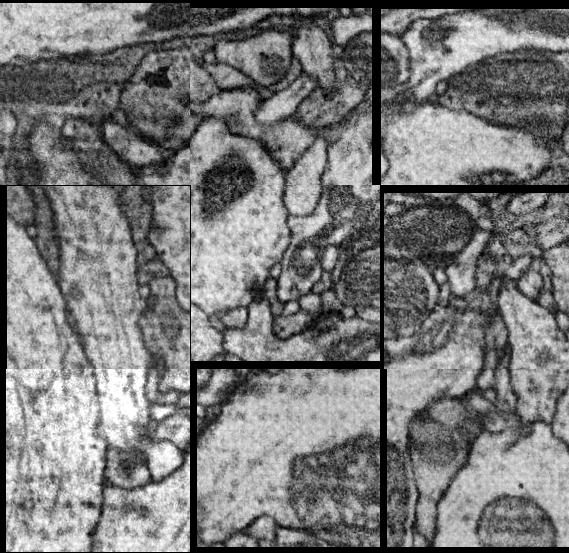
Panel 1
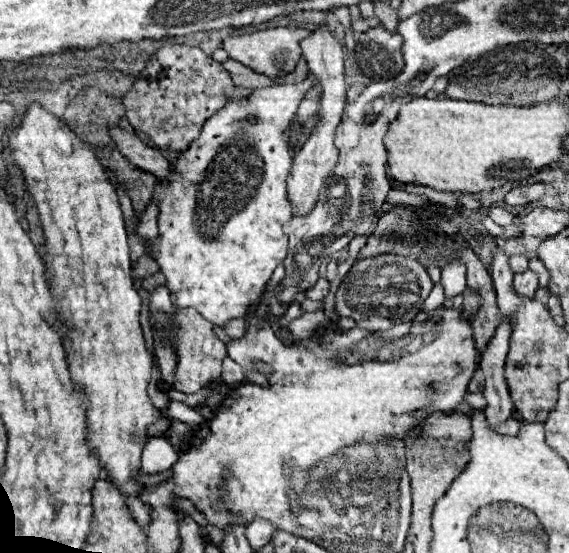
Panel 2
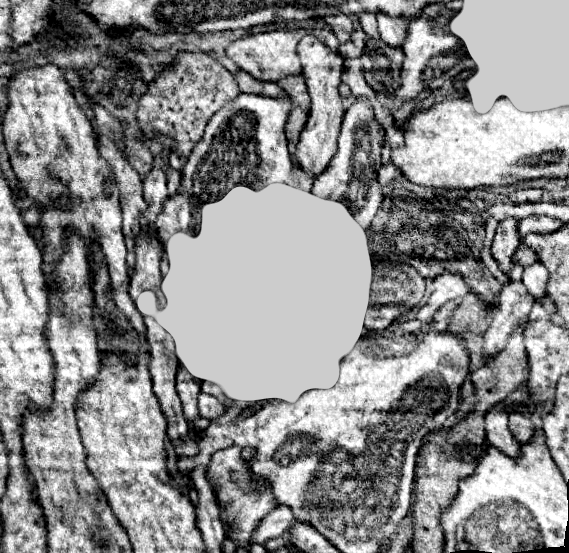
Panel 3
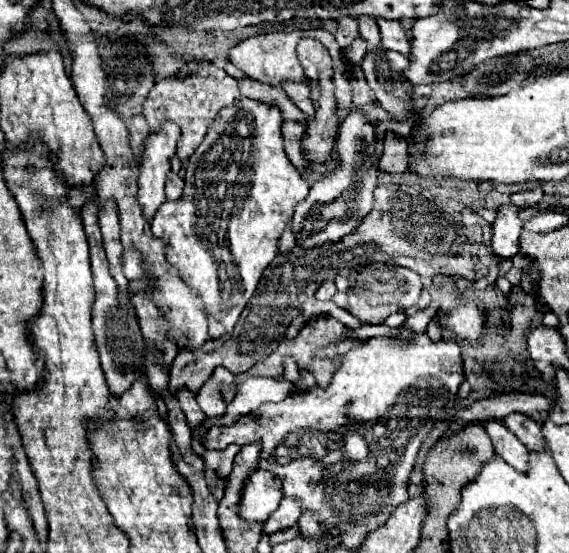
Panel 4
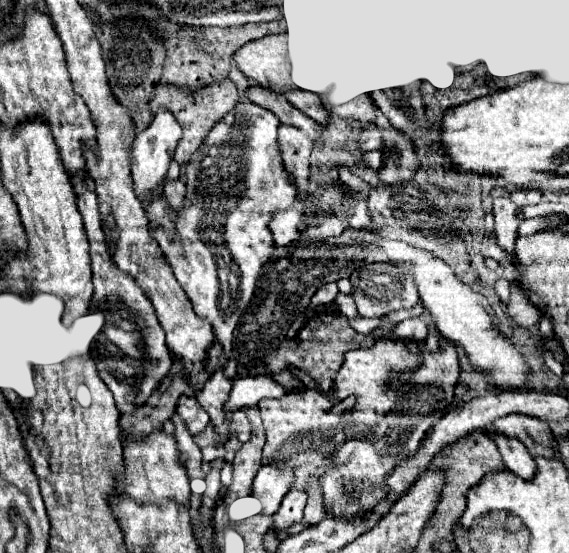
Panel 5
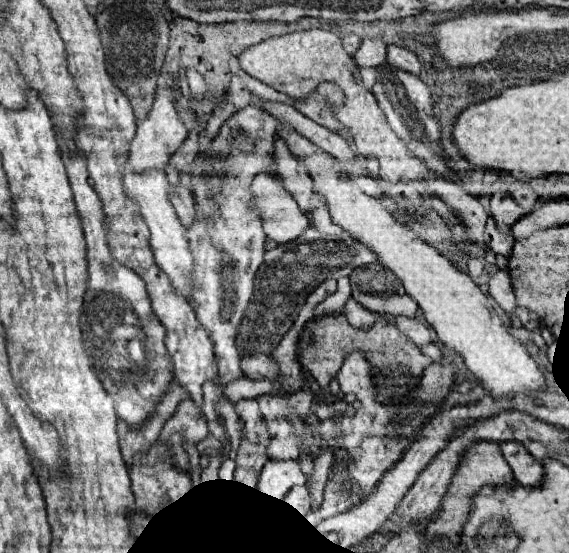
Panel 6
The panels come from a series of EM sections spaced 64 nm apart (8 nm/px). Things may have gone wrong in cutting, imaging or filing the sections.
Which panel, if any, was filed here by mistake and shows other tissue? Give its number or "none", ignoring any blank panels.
none

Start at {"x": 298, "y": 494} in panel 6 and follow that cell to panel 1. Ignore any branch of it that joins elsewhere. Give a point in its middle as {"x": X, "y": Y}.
{"x": 265, "y": 528}

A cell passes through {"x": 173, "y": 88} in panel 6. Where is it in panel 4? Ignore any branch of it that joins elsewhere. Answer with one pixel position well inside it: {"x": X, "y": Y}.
{"x": 161, "y": 146}

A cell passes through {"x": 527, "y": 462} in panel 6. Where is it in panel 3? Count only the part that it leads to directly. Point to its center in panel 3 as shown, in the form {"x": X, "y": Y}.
{"x": 498, "y": 435}

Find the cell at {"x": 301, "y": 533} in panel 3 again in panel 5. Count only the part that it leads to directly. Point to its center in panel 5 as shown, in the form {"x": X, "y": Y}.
{"x": 315, "y": 511}

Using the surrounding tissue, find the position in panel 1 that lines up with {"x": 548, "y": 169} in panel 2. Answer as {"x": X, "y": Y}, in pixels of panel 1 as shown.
{"x": 549, "y": 178}

